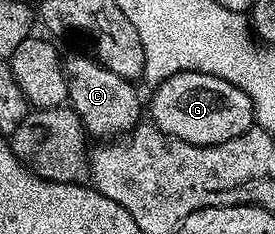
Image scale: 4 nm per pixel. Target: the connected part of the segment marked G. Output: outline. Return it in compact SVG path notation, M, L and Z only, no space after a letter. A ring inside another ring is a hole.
M173 74L173 78L165 78L165 82L154 85L152 92L155 93L151 96L150 123L174 140L197 146L213 146L245 134L255 124L255 111L253 102L249 102L249 94L209 74Z

